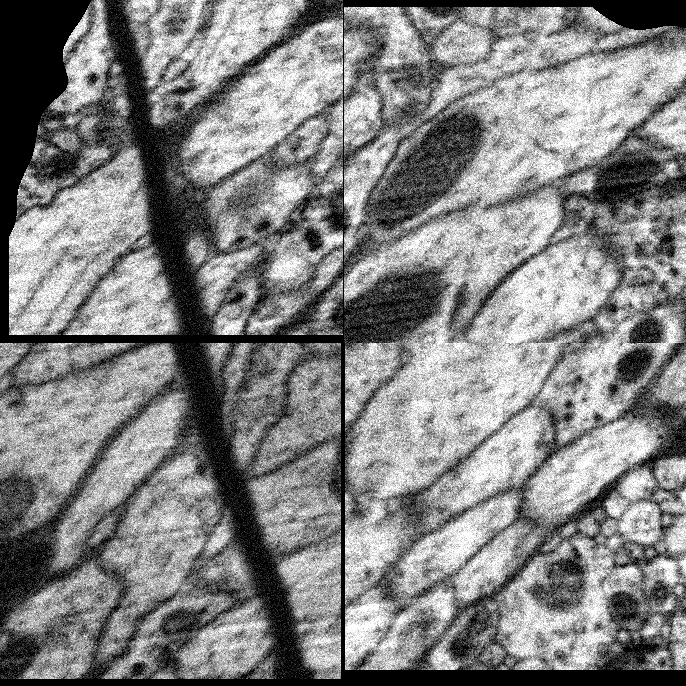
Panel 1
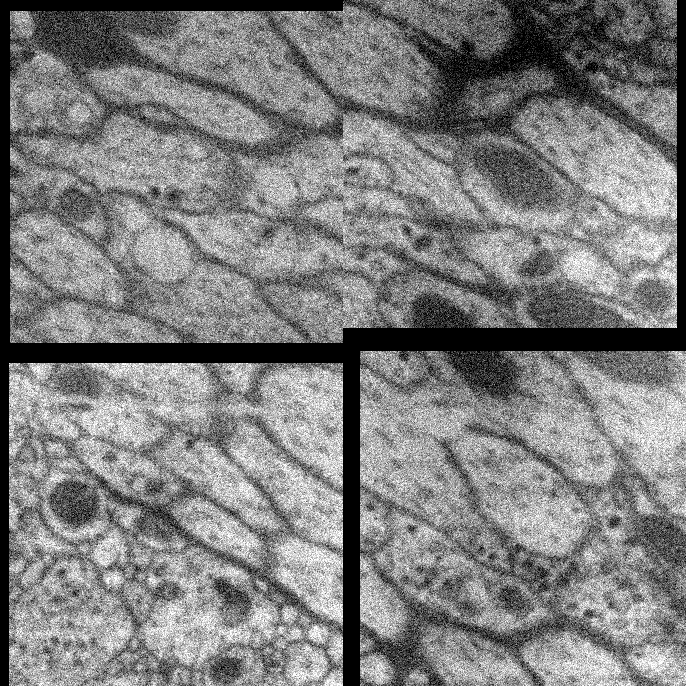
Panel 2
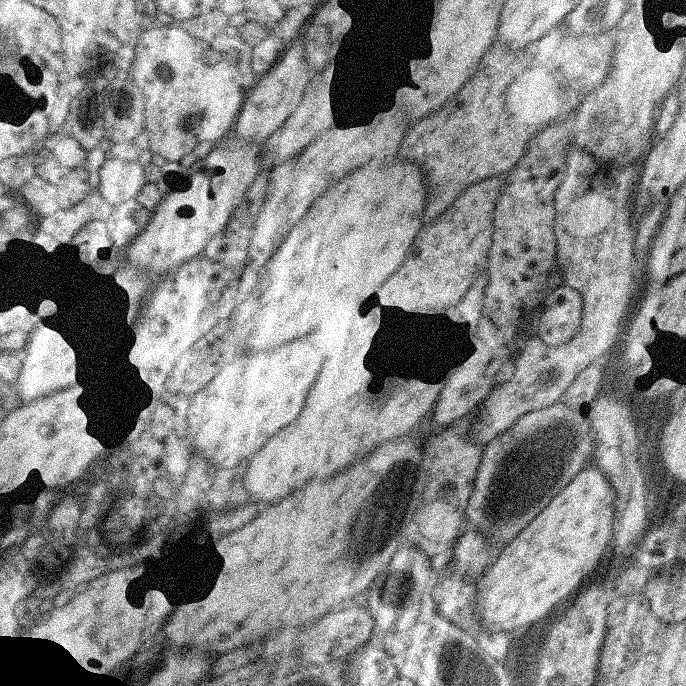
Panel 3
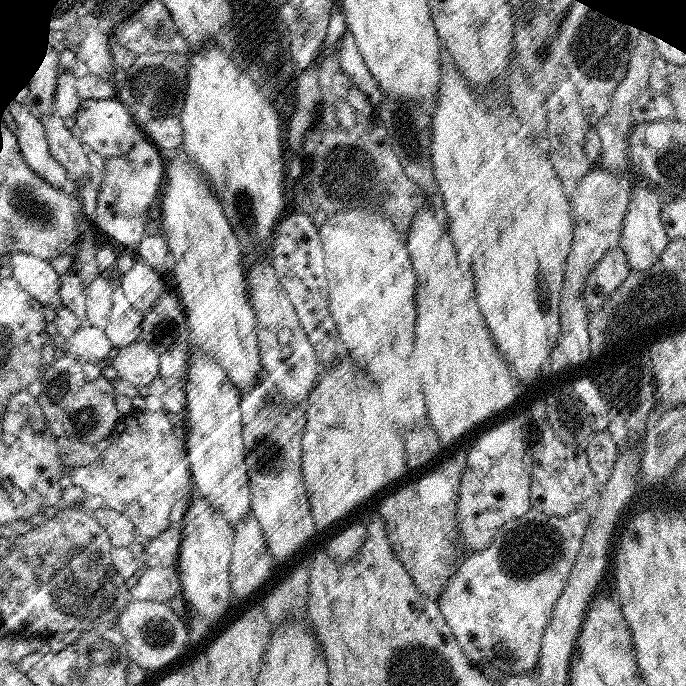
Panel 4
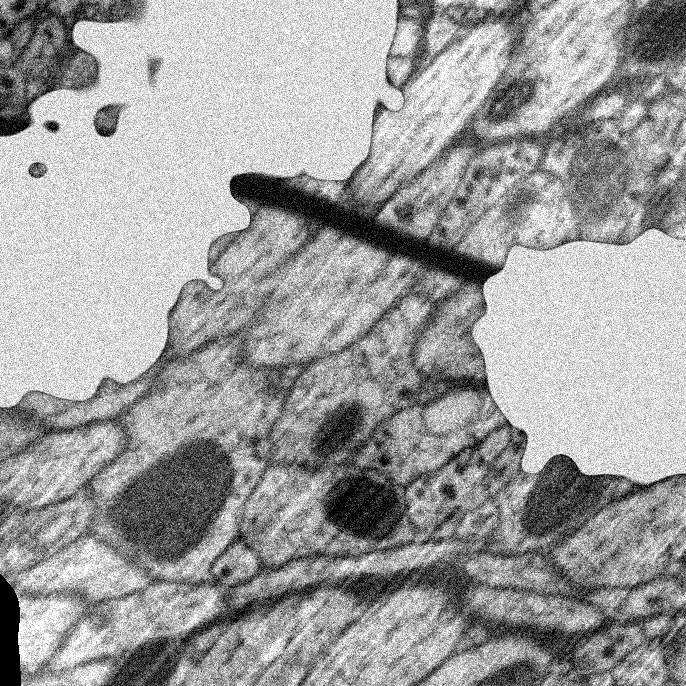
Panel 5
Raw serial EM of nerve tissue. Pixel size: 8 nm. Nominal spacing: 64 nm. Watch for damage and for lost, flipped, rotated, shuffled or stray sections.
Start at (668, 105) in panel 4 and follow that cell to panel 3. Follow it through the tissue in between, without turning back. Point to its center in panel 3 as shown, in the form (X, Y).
(370, 665)

